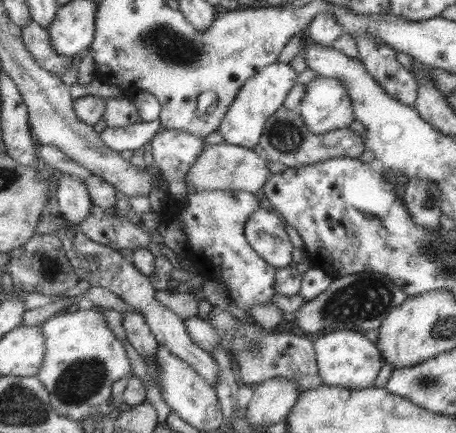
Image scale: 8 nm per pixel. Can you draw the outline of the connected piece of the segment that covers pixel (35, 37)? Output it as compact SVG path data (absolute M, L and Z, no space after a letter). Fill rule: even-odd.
M32 21L26 28L22 28L21 35L25 49L41 69L59 78L67 73L73 57L63 57L56 52L45 28Z

